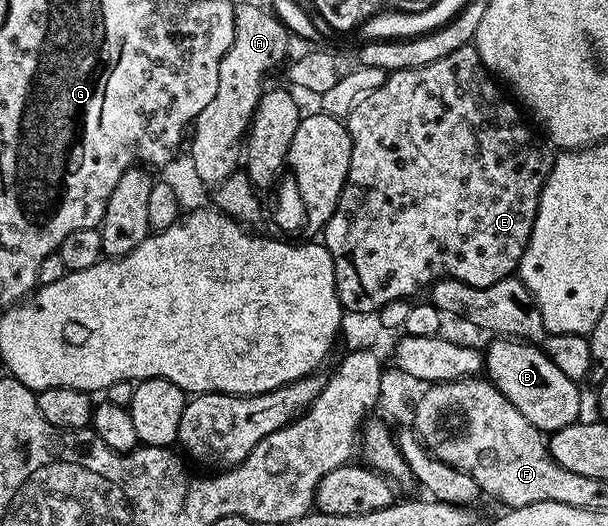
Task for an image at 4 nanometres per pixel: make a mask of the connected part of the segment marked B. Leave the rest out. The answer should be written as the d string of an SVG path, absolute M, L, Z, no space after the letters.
M498 337L493 341L484 351L485 374L502 396L528 417L533 427L543 433L553 433L579 422L578 414L582 411L579 384L566 377L541 346L517 338Z

